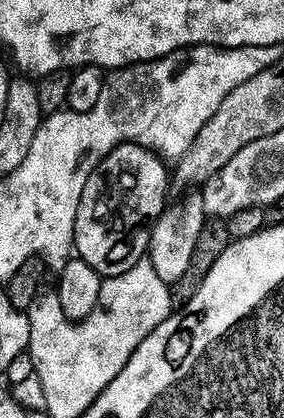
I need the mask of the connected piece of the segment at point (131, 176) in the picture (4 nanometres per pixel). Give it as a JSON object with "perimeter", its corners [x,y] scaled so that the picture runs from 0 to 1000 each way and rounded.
{"perimeter":[[[447,342],[419,356],[398,356],[310,428],[268,524],[257,593],[268,605],[275,600],[271,612],[306,624],[363,665],[437,658],[465,639],[504,632],[511,615],[500,612],[528,596],[528,562],[542,536],[592,500],[585,459],[599,452],[599,423],[581,402],[588,404],[588,397],[556,368],[532,366],[500,347]]]}

